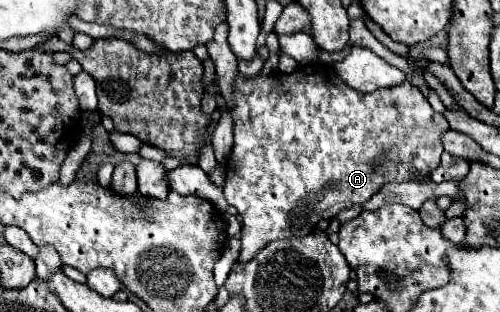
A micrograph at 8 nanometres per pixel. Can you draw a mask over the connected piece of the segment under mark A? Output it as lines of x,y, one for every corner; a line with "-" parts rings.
310,63
310,65
300,65
294,73
284,75
284,73
272,73
268,77
252,77
246,79
242,75
236,77
234,83
236,89
236,107
232,111
234,117
234,147
232,153
226,161
226,185
224,185
224,195
228,205
236,207
238,213
242,215
242,251
240,251
240,259
252,259
252,255
256,255
256,251
260,247
264,247
270,241
276,239
290,239
290,237
304,237
308,233
312,233
318,225
320,219
330,219
334,215
338,215
344,207
350,207
354,203
366,203
374,193
380,191
382,185
386,183
394,183
394,181
408,181
412,171
422,171
424,175
428,175
428,171
432,171
432,167
440,165
440,155
442,155
442,135
444,131
450,129
448,121
438,115
428,99
420,93
418,87
410,85
410,83
402,83
400,87
388,87
384,91
374,91
374,93
358,93
352,91
340,77
334,75
330,65
324,63

